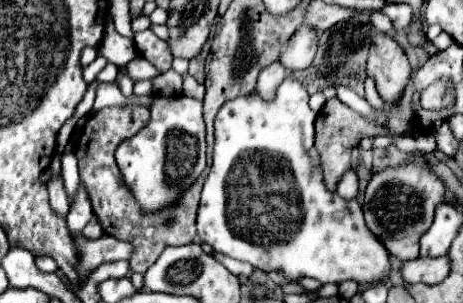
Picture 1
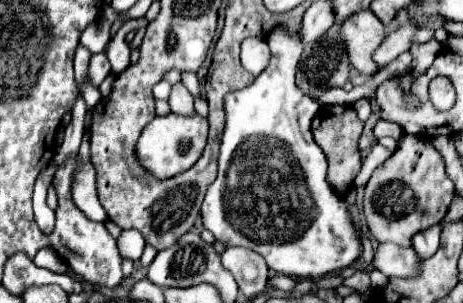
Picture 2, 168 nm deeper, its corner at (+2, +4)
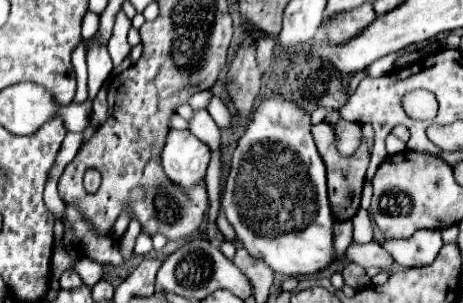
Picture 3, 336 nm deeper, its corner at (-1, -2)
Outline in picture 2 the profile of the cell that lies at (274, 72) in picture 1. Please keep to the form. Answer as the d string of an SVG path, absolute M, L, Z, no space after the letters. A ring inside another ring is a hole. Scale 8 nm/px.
M247 38L241 44L241 64L245 70L249 70L253 76L259 76L265 66L269 64L271 52L265 44L265 38Z

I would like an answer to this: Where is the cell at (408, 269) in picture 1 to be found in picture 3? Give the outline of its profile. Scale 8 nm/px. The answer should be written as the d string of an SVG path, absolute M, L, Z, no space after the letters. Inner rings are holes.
M352 242L346 250L346 258L354 264L360 264L364 268L378 266L382 270L388 270L392 266L392 256L378 244L378 242L368 242L368 244L358 244Z

